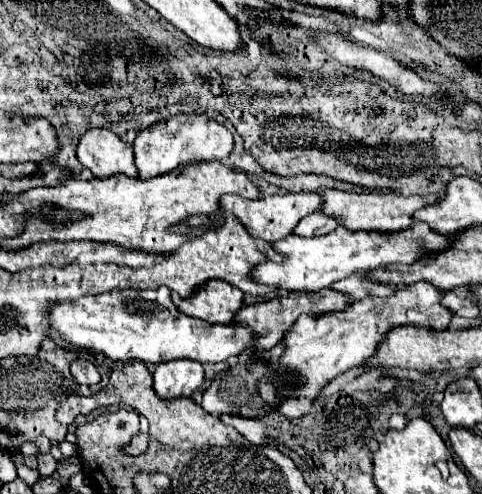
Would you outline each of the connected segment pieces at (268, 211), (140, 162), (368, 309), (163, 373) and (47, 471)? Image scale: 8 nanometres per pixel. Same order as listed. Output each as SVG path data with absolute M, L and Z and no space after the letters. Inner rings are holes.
M306 191L260 197L260 199L254 199L254 201L246 199L246 197L240 197L240 195L224 195L220 199L220 207L222 207L222 211L236 213L236 217L240 217L246 231L254 239L264 239L268 243L276 243L276 241L288 237L302 217L320 211L322 209L322 197L318 193L306 193Z
M178 113L166 121L158 121L148 129L138 131L138 137L134 141L136 167L140 179L150 179L150 177L164 175L176 169L178 165L186 165L194 161L212 161L212 159L224 161L228 159L232 145L234 145L232 133L216 119L198 113L190 113L190 115Z
M418 281L416 285L406 285L402 289L398 289L392 297L366 297L360 301L350 303L344 311L338 313L326 313L326 315L300 315L296 325L286 333L284 341L286 341L286 351L280 357L280 365L288 367L292 371L298 371L302 375L302 383L296 383L292 387L286 387L282 391L276 391L276 385L272 385L272 381L260 381L260 397L264 397L264 401L278 405L280 399L278 395L282 393L282 397L308 397L308 399L316 399L322 391L322 387L326 387L334 377L338 377L340 373L358 367L364 363L364 359L368 359L374 351L376 345L384 339L386 331L392 327L400 327L400 325L416 325L416 327L426 327L426 329L448 329L452 313L450 309L446 309L442 303L442 291L436 289L434 285L428 285L426 281Z
M168 361L154 371L154 389L162 399L190 397L204 381L204 367L198 361Z
M38 454L38 471L41 476L51 476L57 466L57 460L50 454Z

